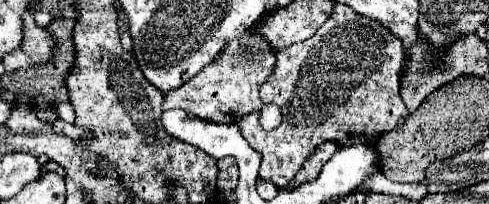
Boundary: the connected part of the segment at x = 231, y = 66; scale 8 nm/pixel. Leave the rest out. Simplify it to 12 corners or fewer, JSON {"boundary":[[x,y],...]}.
{"boundary":[[256,28],[230,40],[188,84],[164,94],[164,110],[236,124],[281,109],[258,98],[276,52]]}

